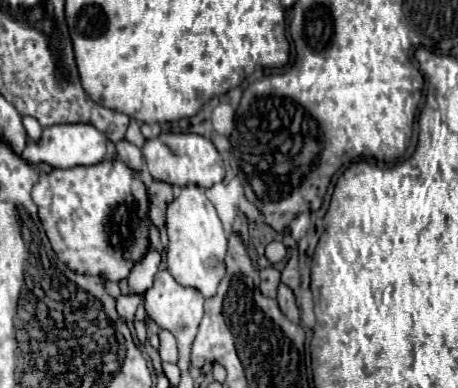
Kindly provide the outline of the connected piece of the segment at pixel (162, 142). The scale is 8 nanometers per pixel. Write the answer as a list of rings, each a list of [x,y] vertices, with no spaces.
[[[160,134],[154,140],[146,140],[142,154],[152,178],[172,186],[176,184],[184,188],[188,184],[196,184],[202,188],[210,188],[214,184],[220,184],[226,176],[216,146],[212,144],[212,140],[198,134]]]

